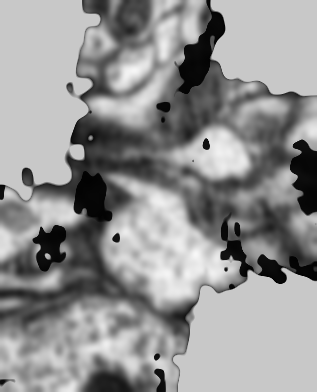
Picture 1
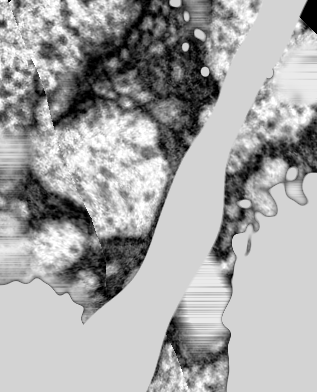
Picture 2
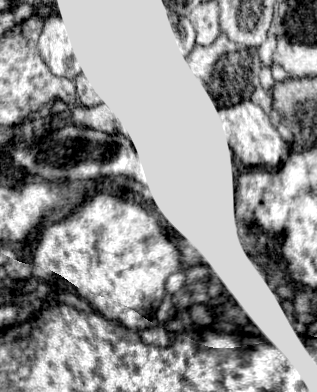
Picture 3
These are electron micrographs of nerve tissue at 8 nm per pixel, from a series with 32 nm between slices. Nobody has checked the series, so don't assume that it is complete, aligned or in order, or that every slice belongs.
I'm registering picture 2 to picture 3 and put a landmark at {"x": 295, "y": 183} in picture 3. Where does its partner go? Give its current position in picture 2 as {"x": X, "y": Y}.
{"x": 272, "y": 131}

